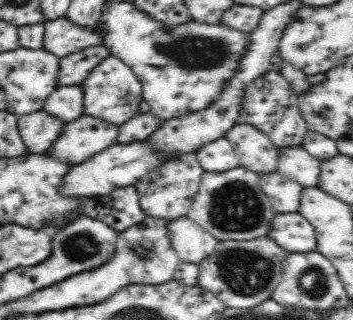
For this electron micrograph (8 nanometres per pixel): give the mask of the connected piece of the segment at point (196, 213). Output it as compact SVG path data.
M241 166L225 172L204 171L200 185L186 215L217 240L247 240L268 234L277 212L263 193L256 172Z

